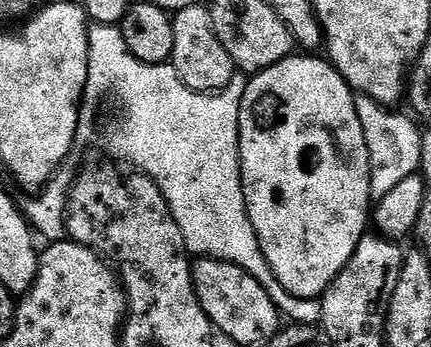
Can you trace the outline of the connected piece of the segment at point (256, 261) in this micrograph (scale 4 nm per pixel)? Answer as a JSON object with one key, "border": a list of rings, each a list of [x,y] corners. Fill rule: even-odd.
{"border":[[[94,24],[90,26],[88,84],[78,137],[85,140],[93,136],[94,113],[109,94],[114,94],[122,115],[110,134],[109,157],[127,162],[127,167],[148,175],[161,188],[180,232],[184,232],[187,251],[244,268],[248,276],[260,280],[264,292],[291,323],[313,326],[322,321],[321,301],[292,296],[276,280],[248,216],[238,159],[238,103],[245,91],[246,82],[235,80],[220,96],[200,96],[185,86],[173,65],[149,66],[136,60],[118,26]]]}

